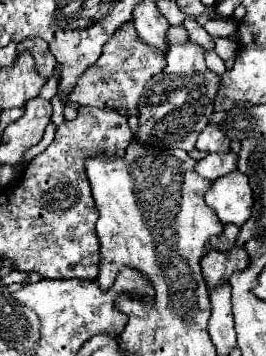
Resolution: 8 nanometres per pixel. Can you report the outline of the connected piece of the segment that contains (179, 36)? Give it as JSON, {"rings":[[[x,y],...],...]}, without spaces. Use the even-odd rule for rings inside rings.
{"rings":[[[171,26],[169,34],[165,34],[167,44],[169,42],[185,42],[185,38],[189,38],[189,34],[187,34],[187,30],[183,26]]]}

